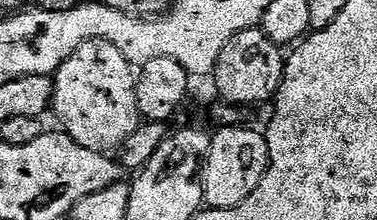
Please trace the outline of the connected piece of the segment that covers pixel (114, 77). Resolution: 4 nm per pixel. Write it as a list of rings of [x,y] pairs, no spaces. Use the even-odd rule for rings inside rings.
[[[104,40],[85,42],[54,73],[55,98],[53,116],[59,119],[58,127],[73,142],[94,152],[114,153],[137,130],[141,123],[135,89],[136,73],[133,65],[113,46]]]

